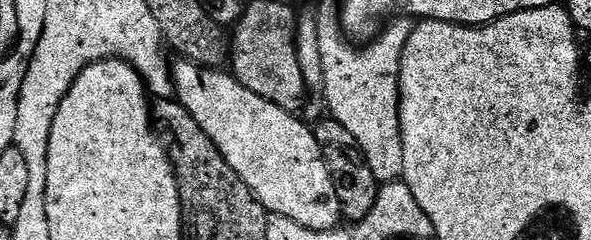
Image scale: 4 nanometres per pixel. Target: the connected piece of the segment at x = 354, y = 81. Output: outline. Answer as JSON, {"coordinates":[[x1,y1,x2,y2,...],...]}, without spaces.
{"coordinates":[[398,18,393,22,387,23,382,29,377,40,367,43,365,46,355,46,345,35,340,34,335,40,327,39,324,44,325,53,325,79,330,84,330,108,328,104,328,112,335,120,339,120,345,129,348,129,356,138,356,142,364,150,364,154,368,158,368,166,372,166,372,174,376,174,379,185,390,184,394,180,402,180,404,170,404,154,405,146,403,144,403,69,404,57,407,50,407,44,411,40,412,24,409,19]]}

